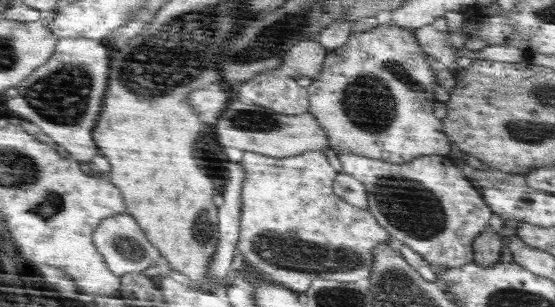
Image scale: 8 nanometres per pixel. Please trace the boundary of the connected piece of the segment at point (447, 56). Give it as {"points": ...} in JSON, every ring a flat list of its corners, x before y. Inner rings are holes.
{"points":[[432,25,420,27,414,31,414,34,423,52,435,58,437,63,445,65,452,73,460,68,457,63,460,55,454,53,458,47,464,47,468,34,463,32,450,34,447,31,435,29]]}

